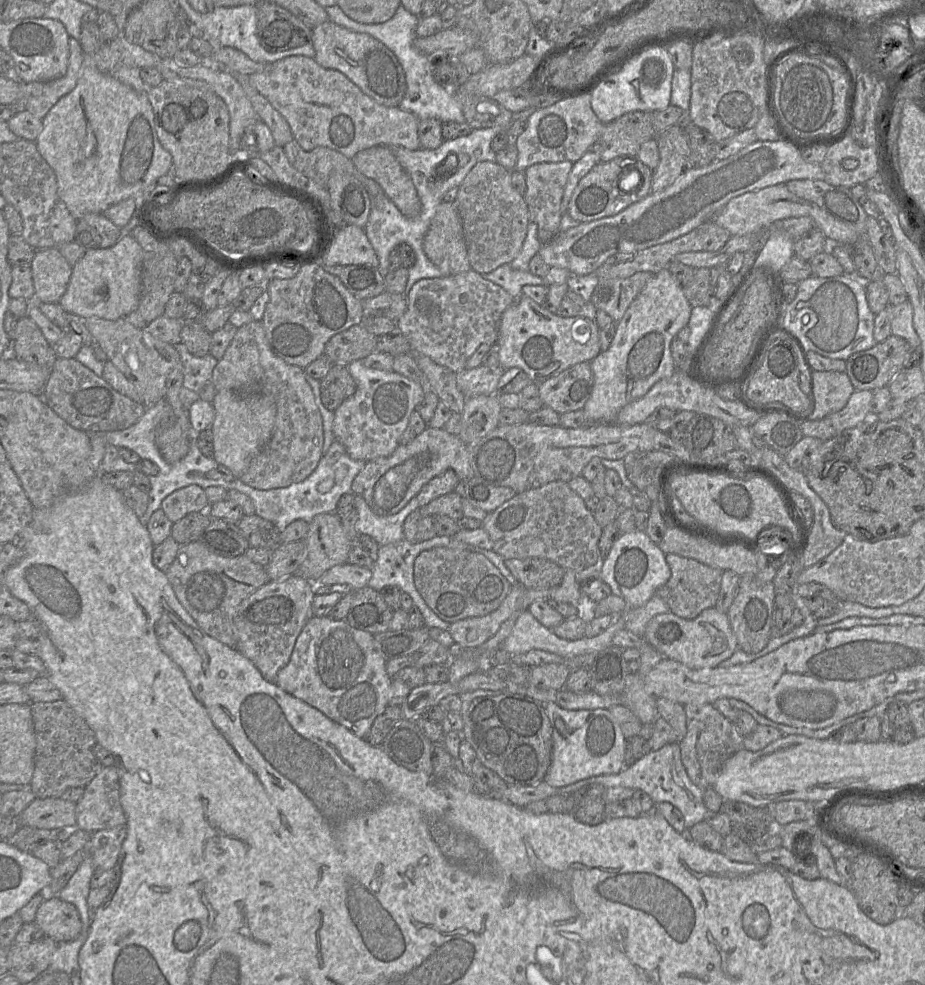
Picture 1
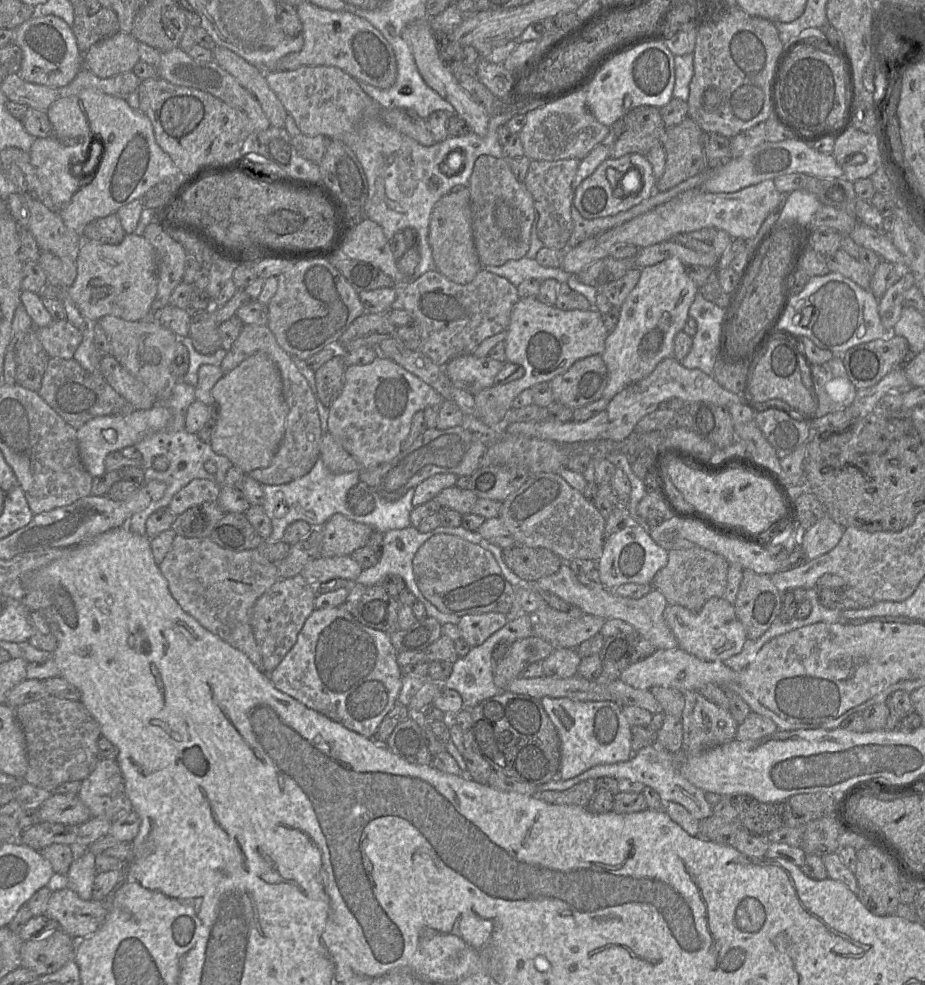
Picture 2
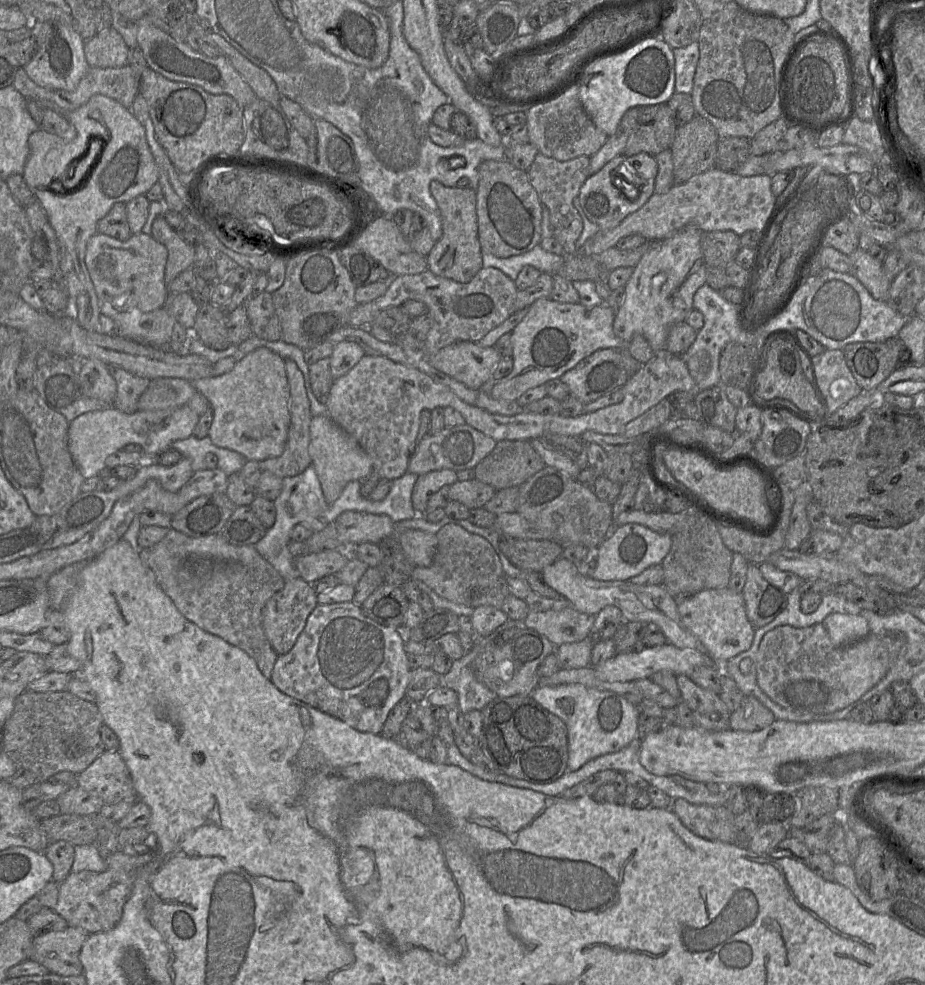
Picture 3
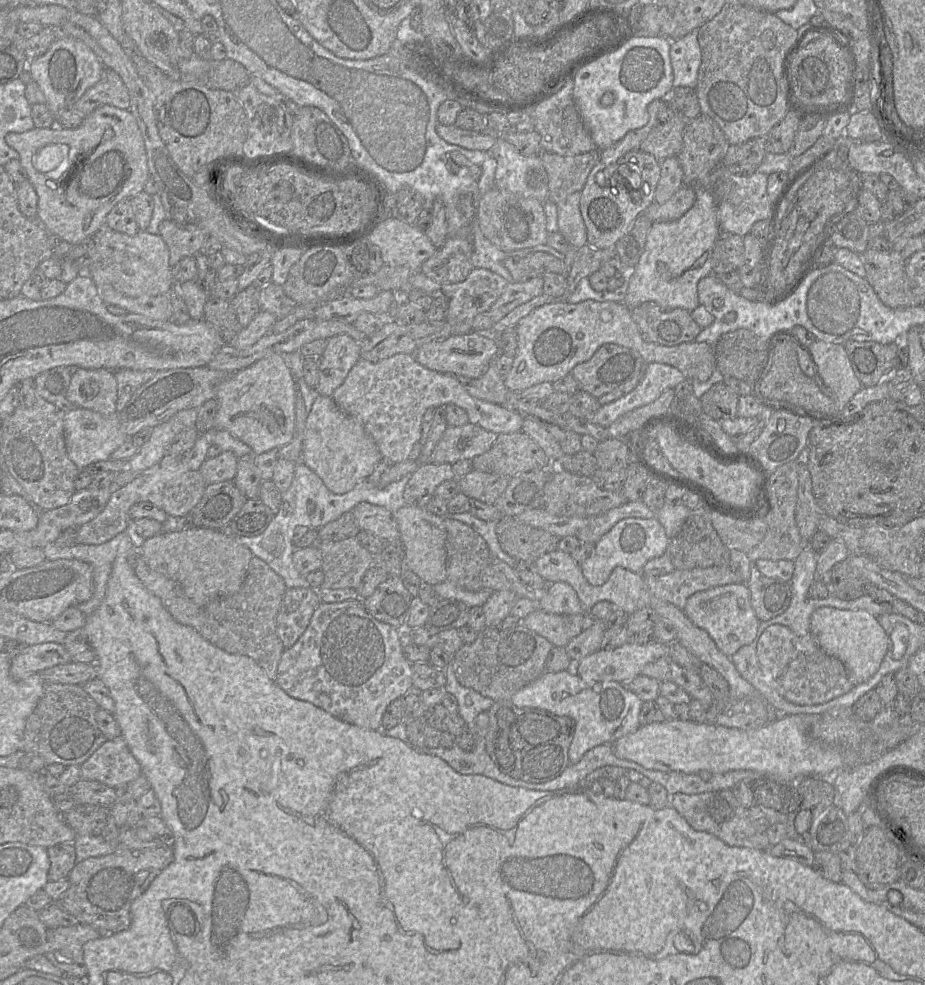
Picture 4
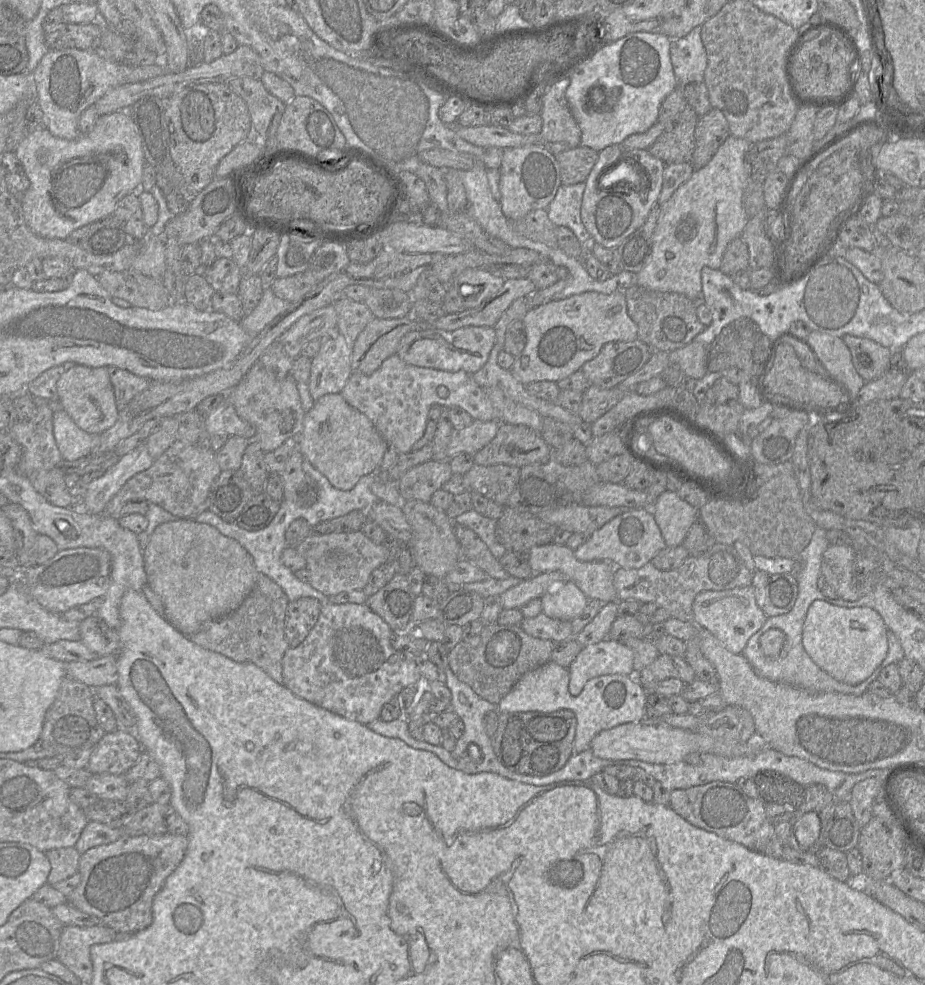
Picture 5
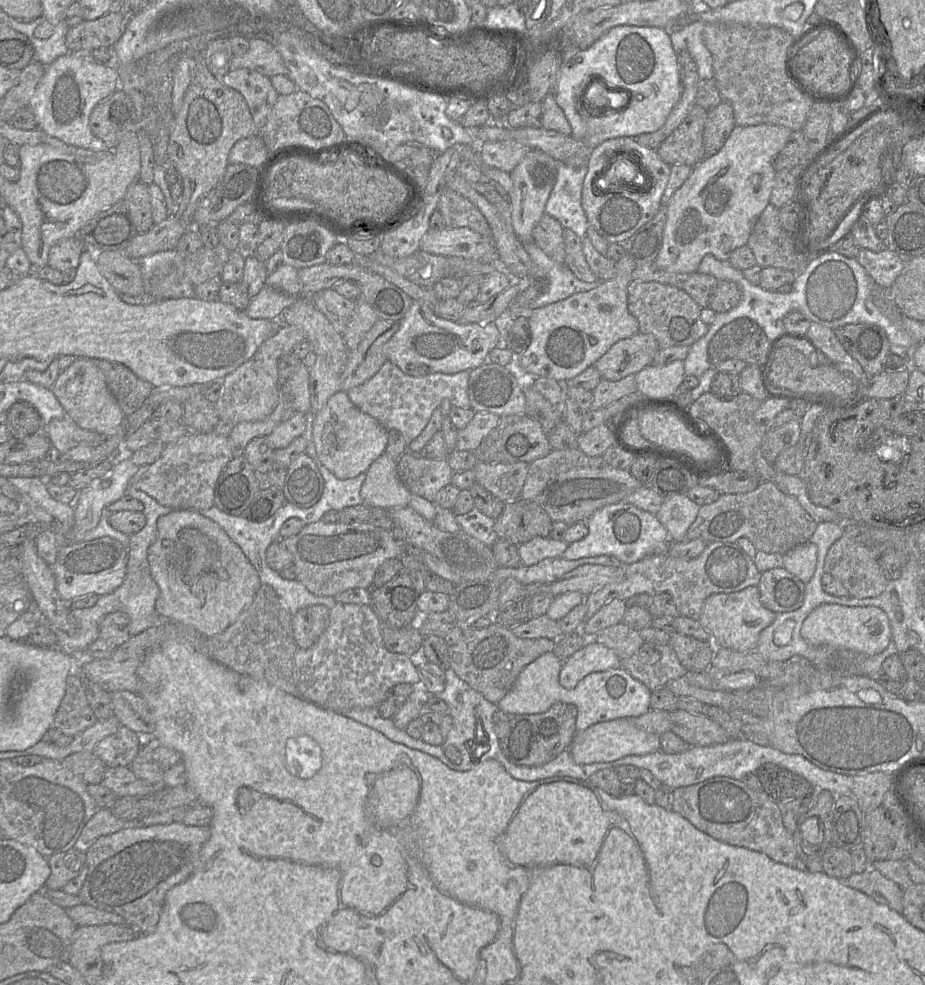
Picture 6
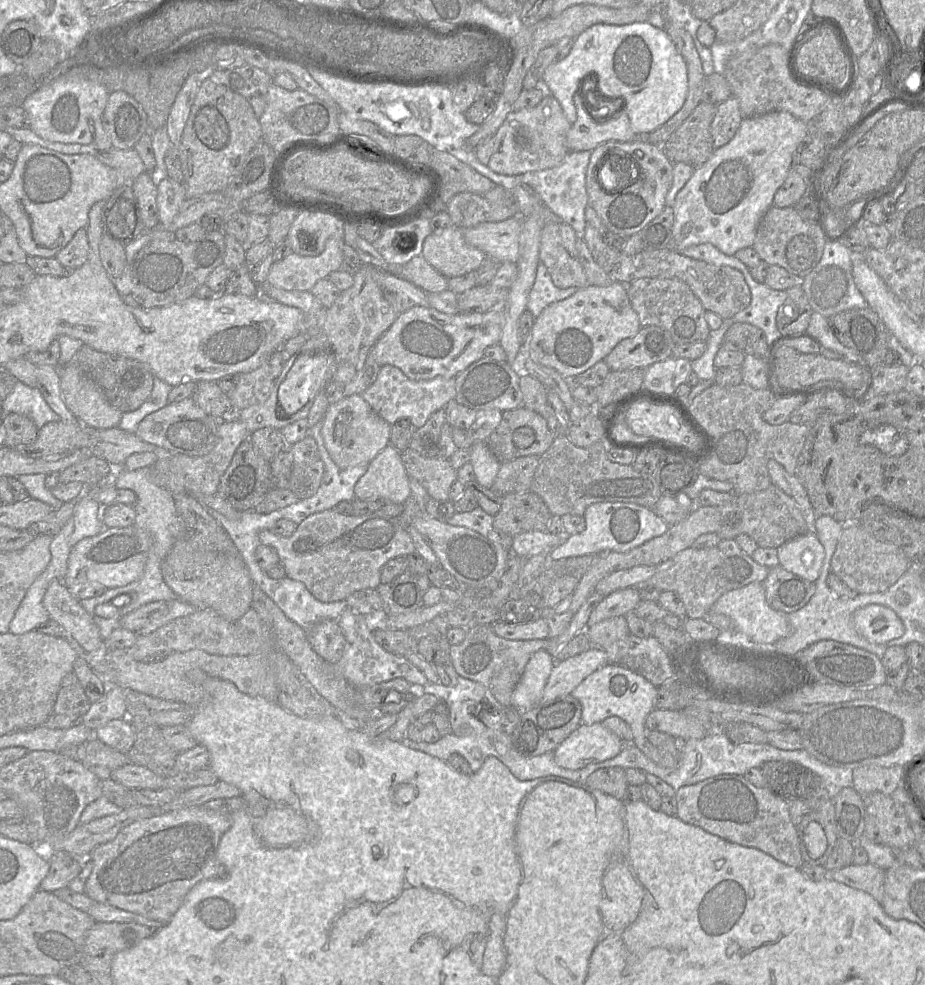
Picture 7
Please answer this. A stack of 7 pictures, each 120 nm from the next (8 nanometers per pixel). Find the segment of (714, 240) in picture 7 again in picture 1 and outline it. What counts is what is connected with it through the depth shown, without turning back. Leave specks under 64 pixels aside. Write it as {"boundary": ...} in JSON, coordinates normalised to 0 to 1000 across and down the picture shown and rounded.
{"boundary":[[[721,271],[705,279],[667,328],[658,353],[638,368],[642,391],[629,414],[634,429],[664,429],[676,411],[696,402],[710,387],[732,375],[724,350],[732,338],[744,330],[747,315],[738,291]]]}

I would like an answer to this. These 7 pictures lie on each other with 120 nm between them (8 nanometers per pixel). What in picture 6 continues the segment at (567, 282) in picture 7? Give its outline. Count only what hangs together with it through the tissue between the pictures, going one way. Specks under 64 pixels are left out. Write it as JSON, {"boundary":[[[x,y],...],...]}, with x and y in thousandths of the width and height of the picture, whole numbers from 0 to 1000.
{"boundary":[[[591,216],[587,217],[575,234],[575,245],[603,267],[611,267],[609,234],[609,229]]]}

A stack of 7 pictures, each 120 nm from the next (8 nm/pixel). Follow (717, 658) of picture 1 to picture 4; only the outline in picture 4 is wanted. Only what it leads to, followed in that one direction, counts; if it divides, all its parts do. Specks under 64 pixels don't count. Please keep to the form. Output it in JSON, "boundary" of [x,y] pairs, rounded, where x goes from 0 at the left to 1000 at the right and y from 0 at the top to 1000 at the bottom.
{"boundary":[[[804,592],[752,601],[744,607],[738,620],[752,636],[768,645],[776,659],[787,667],[816,650],[822,634],[812,614],[811,599]]]}

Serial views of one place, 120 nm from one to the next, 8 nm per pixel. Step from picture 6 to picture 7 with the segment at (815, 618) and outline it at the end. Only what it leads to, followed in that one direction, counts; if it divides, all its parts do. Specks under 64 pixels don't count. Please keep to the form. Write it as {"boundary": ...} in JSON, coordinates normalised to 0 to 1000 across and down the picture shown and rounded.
{"boundary":[[[949,613],[926,618],[922,622],[922,634],[932,647],[948,654],[958,654],[973,648],[978,642],[971,624],[964,618]]]}

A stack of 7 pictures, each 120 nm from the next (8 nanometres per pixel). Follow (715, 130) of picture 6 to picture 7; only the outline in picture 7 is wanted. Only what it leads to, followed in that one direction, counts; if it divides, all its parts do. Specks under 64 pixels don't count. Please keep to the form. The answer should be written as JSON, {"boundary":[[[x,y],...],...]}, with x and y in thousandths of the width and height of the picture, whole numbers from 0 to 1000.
{"boundary":[[[794,96],[775,107],[774,116],[769,125],[772,151],[781,149],[794,139],[802,121],[799,103]]]}

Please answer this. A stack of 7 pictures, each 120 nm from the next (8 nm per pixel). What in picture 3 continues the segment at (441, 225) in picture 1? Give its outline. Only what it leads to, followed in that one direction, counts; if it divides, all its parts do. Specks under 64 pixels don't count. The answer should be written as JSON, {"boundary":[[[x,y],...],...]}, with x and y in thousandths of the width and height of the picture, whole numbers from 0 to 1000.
{"boundary":[[[467,184],[465,195],[477,216],[478,240],[462,259],[462,273],[472,280],[506,287],[522,272],[517,243],[515,194],[506,190],[483,190]]]}

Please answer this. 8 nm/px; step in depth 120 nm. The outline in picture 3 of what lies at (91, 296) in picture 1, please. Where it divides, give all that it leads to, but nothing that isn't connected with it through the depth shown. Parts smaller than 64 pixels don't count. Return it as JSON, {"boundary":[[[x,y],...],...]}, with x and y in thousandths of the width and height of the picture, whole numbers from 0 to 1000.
{"boundary":[[[155,236],[143,238],[136,245],[104,237],[94,246],[92,267],[108,309],[117,308],[129,317],[163,317],[177,311],[183,299],[178,287],[178,272],[182,263],[181,252],[163,239]]]}

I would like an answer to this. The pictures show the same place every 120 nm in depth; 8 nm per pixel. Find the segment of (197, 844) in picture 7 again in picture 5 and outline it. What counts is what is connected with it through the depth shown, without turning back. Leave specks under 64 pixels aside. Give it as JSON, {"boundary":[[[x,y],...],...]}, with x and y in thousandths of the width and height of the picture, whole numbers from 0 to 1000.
{"boundary":[[[179,846],[161,849],[131,849],[126,854],[94,863],[86,870],[88,894],[72,911],[72,917],[101,929],[129,948],[145,948],[165,934],[164,919],[181,890],[197,875],[203,849]]]}

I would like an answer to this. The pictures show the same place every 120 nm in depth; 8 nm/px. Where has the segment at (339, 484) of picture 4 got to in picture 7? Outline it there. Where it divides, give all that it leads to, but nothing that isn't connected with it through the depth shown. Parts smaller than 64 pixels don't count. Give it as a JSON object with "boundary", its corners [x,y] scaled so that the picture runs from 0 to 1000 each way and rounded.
{"boundary":[[[382,400],[356,410],[348,425],[347,441],[351,455],[361,470],[376,476],[399,470],[422,451],[423,432],[406,420],[389,400]]]}

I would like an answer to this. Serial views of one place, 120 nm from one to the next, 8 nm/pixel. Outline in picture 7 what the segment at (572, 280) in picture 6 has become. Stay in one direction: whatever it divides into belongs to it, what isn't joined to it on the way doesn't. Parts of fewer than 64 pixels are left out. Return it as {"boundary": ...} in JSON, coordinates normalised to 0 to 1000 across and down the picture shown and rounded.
{"boundary":[[[583,266],[577,289],[571,301],[570,315],[574,317],[578,324],[590,311],[614,303],[625,294],[625,291],[614,291],[612,293],[601,291],[590,270]]]}

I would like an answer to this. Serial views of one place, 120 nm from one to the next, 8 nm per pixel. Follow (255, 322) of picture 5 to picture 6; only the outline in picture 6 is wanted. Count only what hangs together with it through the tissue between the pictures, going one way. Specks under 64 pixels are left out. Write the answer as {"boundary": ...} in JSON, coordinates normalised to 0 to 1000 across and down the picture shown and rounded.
{"boundary":[[[286,289],[271,304],[265,318],[271,324],[301,325],[307,315],[316,310],[321,302]]]}

